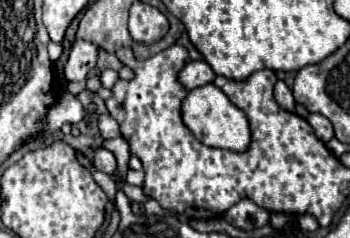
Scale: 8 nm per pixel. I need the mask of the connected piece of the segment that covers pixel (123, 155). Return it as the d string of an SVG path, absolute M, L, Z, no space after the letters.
M117 137L117 139L109 139L109 141L103 141L105 149L111 149L115 159L117 159L117 171L113 173L113 177L117 181L125 181L125 173L127 173L127 163L129 163L129 157L131 157L131 151L129 151L129 145L123 137Z

